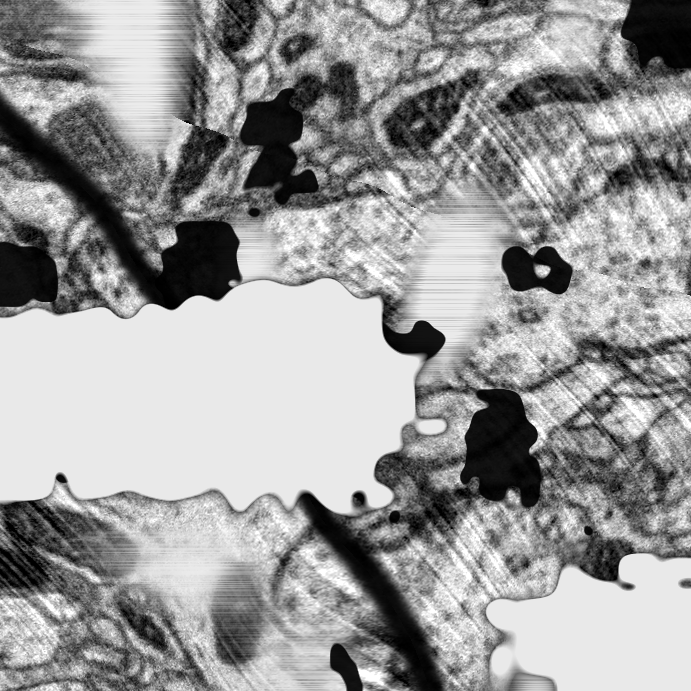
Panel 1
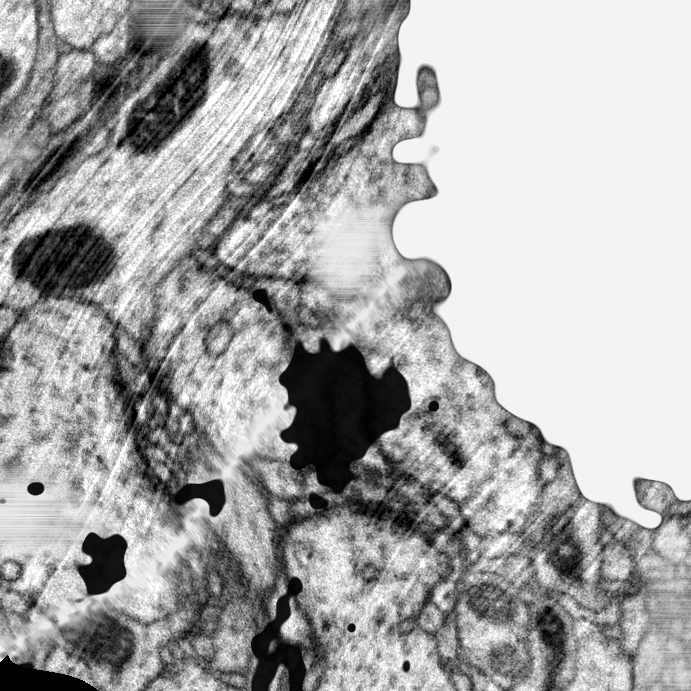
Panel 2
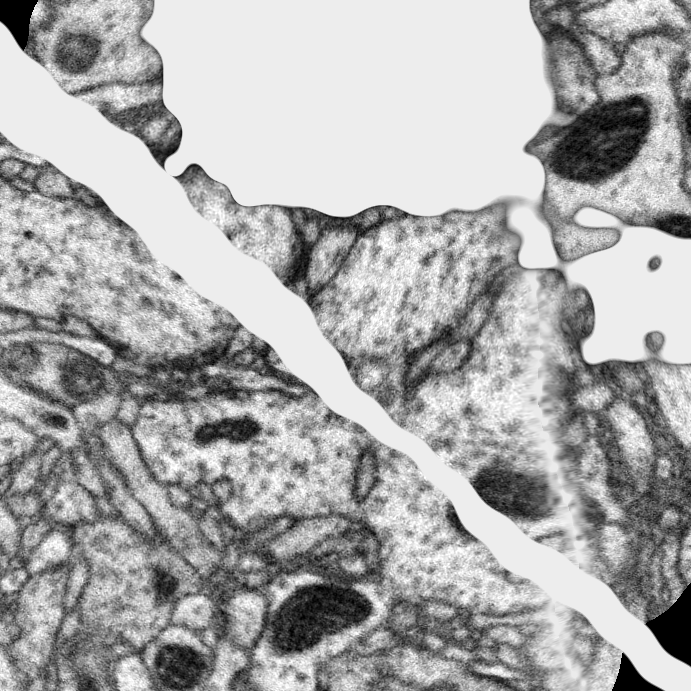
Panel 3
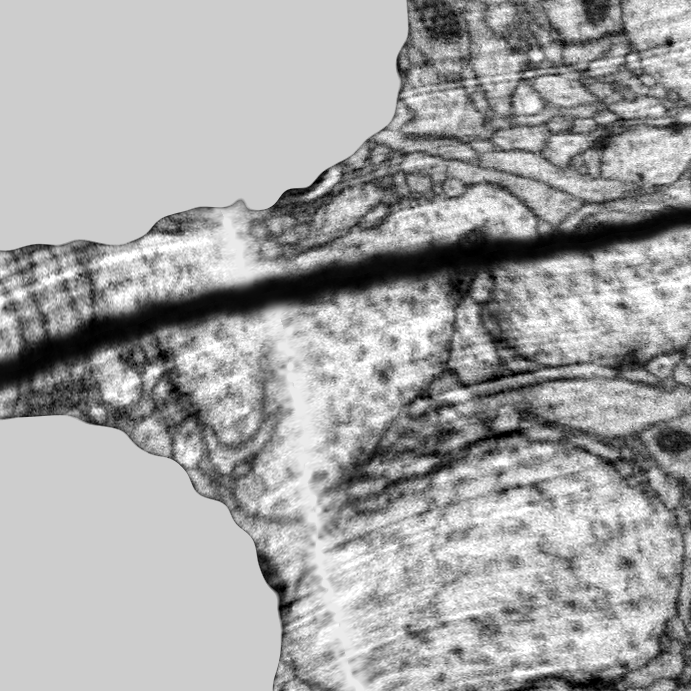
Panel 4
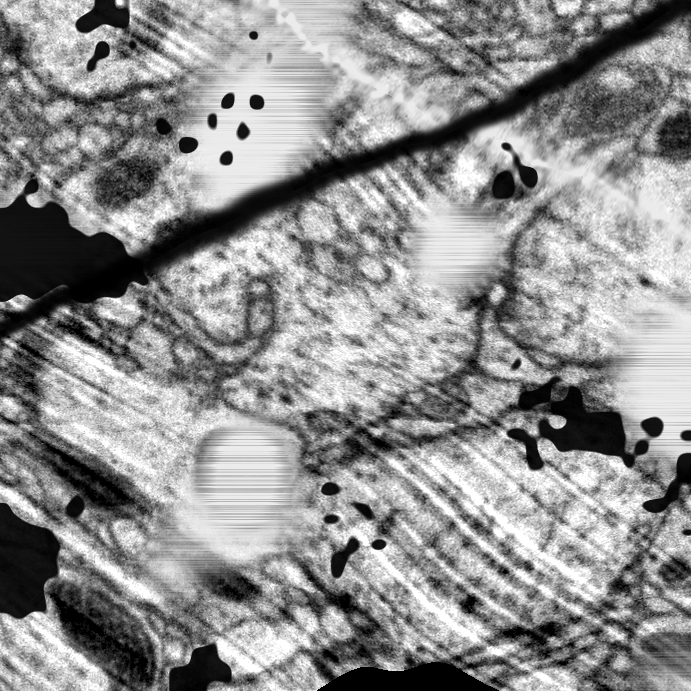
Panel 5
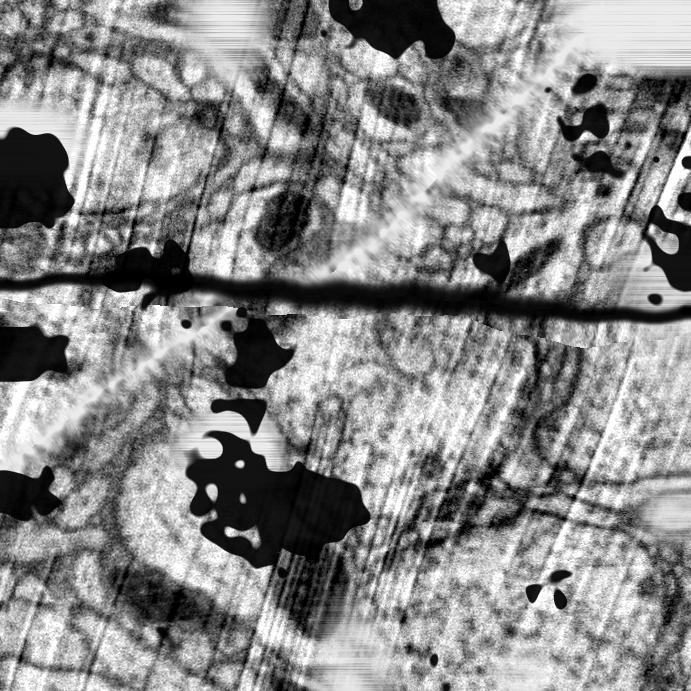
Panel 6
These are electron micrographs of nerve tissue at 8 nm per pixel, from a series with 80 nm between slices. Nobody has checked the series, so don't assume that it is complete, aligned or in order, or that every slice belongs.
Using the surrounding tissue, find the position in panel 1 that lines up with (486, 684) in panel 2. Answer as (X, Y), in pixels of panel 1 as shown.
(583, 161)

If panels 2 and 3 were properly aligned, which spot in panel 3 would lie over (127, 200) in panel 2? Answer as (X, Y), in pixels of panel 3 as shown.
(618, 193)

